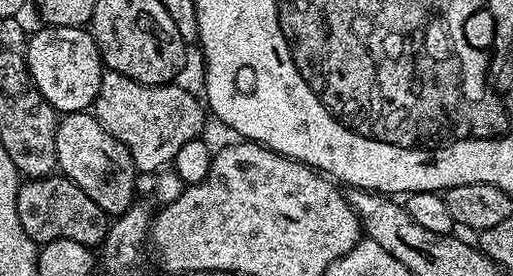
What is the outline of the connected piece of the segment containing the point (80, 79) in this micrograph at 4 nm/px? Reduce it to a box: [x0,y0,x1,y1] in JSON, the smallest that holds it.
[25,26,103,113]

